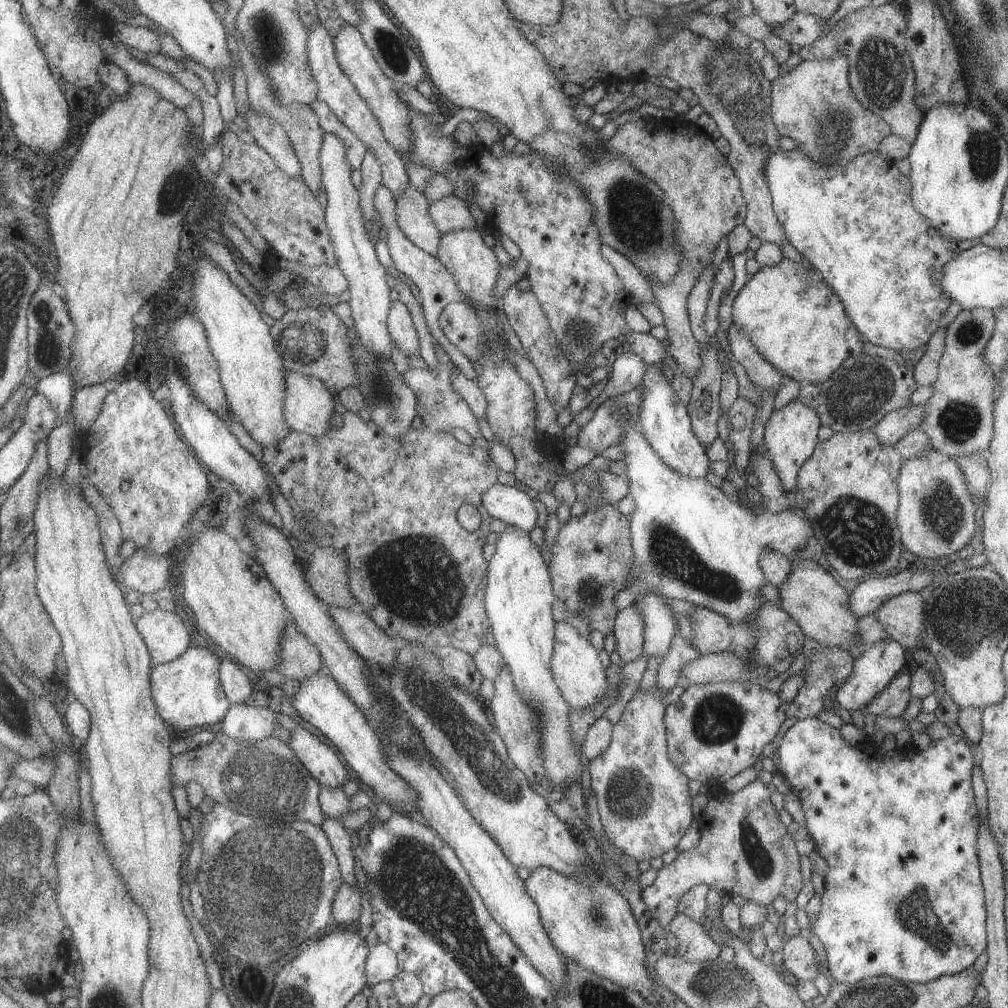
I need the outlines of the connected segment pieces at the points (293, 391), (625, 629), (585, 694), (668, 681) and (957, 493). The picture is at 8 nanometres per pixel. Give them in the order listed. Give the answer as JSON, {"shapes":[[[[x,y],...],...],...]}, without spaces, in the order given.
{"shapes":[[[[284,370],[284,383],[286,389],[282,415],[287,426],[295,433],[305,433],[312,437],[324,435],[331,428],[331,416],[339,409],[338,405],[333,403],[333,394],[318,378],[306,377],[293,371]]],[[[626,606],[616,614],[611,636],[615,637],[615,648],[620,666],[635,660],[642,654],[644,626],[634,606]]],[[[554,623],[553,656],[550,671],[563,700],[571,709],[584,709],[596,705],[605,698],[610,685],[605,679],[603,666],[597,657],[598,651],[569,623]]],[[[677,628],[668,653],[658,664],[655,686],[669,691],[675,686],[675,681],[683,668],[687,667],[690,662],[698,659],[701,655],[693,645],[690,645],[681,637]]],[[[939,451],[903,460],[897,477],[896,523],[903,548],[919,558],[941,558],[961,550],[975,534],[974,502],[955,461]]]]}

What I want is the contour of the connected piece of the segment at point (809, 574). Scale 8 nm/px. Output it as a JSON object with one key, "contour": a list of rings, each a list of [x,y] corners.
{"contour":[[[791,560],[792,569],[787,580],[778,586],[783,609],[797,623],[805,638],[820,642],[826,647],[841,647],[851,656],[856,656],[862,647],[858,646],[858,618],[850,609],[849,592],[841,587],[816,561]]]}

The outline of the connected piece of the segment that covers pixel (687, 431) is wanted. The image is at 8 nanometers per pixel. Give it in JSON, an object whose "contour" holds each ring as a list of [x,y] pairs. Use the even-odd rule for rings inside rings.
{"contour":[[[647,365],[643,380],[637,388],[640,390],[642,402],[639,411],[640,433],[661,462],[673,472],[690,479],[703,478],[710,464],[705,455],[706,450],[693,434],[686,405],[679,401],[662,374],[661,369]]]}

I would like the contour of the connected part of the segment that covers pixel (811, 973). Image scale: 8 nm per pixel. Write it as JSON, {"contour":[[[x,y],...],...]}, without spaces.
{"contour":[[[798,935],[788,937],[782,944],[782,965],[797,981],[811,982],[817,976],[818,959],[807,938]]]}

